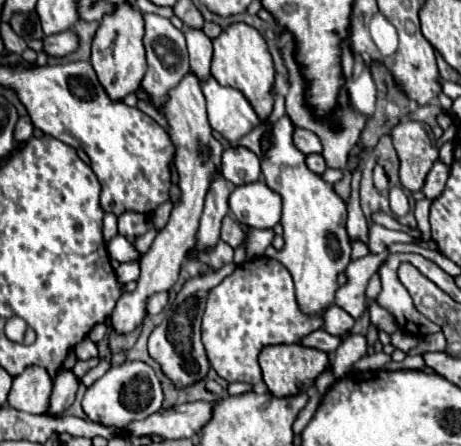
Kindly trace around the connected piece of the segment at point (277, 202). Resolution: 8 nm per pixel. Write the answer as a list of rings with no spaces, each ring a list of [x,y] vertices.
[[[263,179],[233,187],[229,197],[231,215],[247,227],[271,229],[281,219],[281,197]]]

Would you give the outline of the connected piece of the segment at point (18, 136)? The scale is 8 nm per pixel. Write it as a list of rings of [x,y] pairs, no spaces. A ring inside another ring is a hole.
[[[25,115],[25,117],[19,117],[19,121],[17,121],[17,127],[15,127],[15,141],[17,143],[23,143],[23,141],[27,141],[27,139],[31,139],[31,135],[33,135],[33,123],[31,123],[31,119],[29,119],[29,115]]]

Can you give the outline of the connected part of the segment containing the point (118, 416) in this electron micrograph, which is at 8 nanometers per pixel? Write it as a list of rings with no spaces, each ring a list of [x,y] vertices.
[[[125,361],[119,367],[111,367],[101,379],[97,379],[83,397],[83,411],[89,421],[101,423],[113,429],[127,429],[131,421],[139,421],[159,411],[163,393],[155,371],[143,361]]]

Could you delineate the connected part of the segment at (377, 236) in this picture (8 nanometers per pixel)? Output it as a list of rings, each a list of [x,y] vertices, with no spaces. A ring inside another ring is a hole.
[[[373,225],[369,233],[369,251],[383,253],[393,243],[415,243],[415,239],[405,231],[389,231],[381,225]]]

